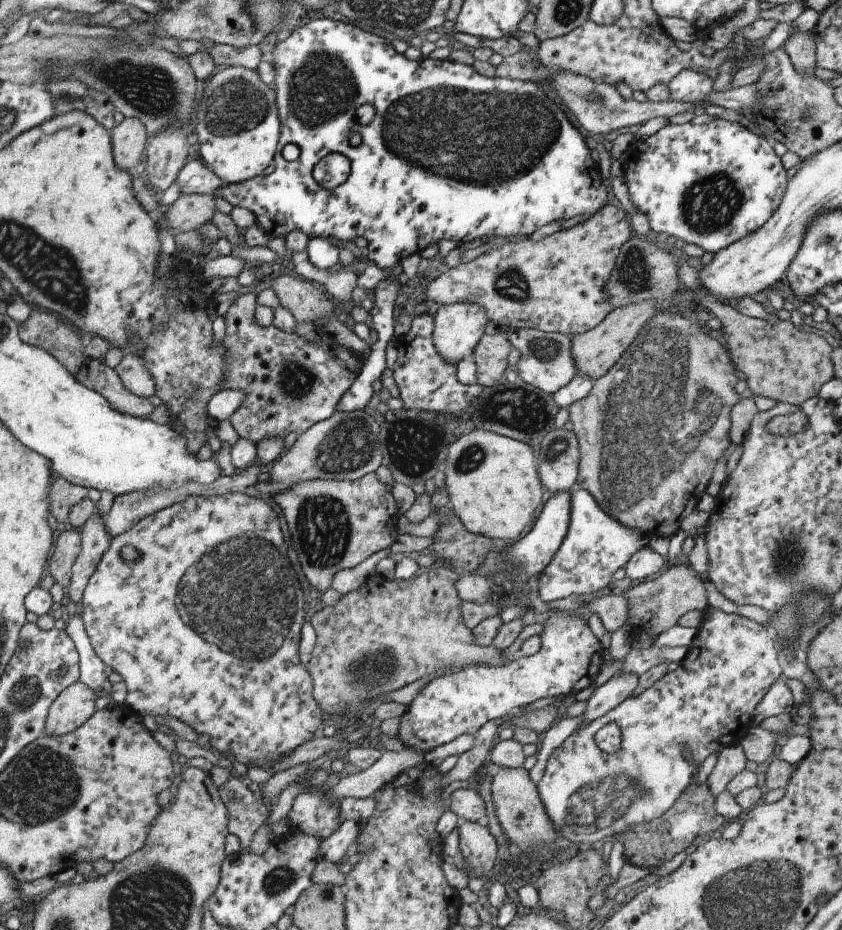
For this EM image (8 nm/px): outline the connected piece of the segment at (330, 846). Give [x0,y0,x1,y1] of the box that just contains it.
[318,820,360,862]

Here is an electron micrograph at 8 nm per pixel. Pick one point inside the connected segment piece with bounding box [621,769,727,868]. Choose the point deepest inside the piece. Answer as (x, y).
(692, 817)

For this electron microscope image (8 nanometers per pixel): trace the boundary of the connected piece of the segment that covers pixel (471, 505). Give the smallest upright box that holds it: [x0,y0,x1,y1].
[443,429,546,543]

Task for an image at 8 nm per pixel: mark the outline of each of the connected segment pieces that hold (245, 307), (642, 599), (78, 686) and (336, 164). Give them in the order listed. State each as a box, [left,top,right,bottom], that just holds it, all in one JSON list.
[[219,291,364,446],[624,563,708,637],[43,681,97,737],[313,153,351,191]]

